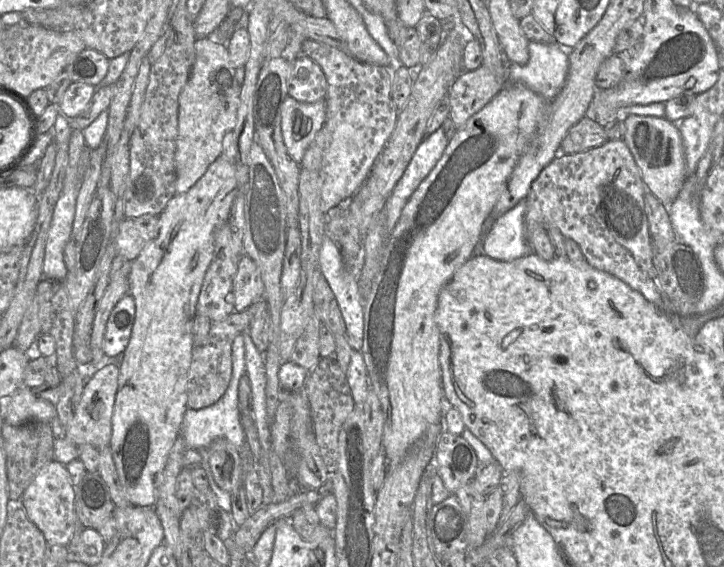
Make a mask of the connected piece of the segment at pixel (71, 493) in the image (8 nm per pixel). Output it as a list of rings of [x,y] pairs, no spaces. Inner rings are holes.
[[[52,460],[43,466],[27,485],[21,502],[47,543],[64,546],[69,543],[75,528],[75,488],[69,481],[66,465]]]

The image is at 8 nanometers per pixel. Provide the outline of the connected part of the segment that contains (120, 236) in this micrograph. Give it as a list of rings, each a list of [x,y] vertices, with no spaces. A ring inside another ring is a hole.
[[[159,214],[122,220],[115,235],[118,256],[133,261],[159,233]]]

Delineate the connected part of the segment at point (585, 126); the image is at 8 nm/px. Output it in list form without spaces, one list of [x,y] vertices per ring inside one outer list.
[[[587,117],[573,125],[560,145],[560,154],[572,155],[599,147],[608,141],[604,128]]]

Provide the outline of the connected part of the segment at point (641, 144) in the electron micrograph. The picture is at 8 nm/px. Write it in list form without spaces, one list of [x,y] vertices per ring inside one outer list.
[[[629,115],[623,120],[625,132],[622,140],[629,148],[642,176],[646,190],[649,190],[664,205],[670,205],[678,196],[686,179],[685,155],[678,123],[665,118]]]

